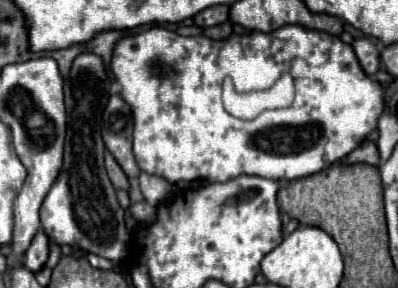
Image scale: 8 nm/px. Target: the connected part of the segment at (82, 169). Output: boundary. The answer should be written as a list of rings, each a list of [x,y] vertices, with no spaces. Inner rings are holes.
[[[91,52],[79,54],[71,72],[65,78],[65,108],[67,108],[67,140],[65,140],[65,162],[57,182],[47,192],[39,216],[43,232],[57,244],[79,246],[87,252],[103,256],[111,262],[119,262],[127,254],[129,232],[125,228],[125,212],[117,202],[115,186],[109,182],[103,164],[103,140],[99,130],[101,112],[105,98],[109,98],[111,84],[115,82],[105,62]]]

